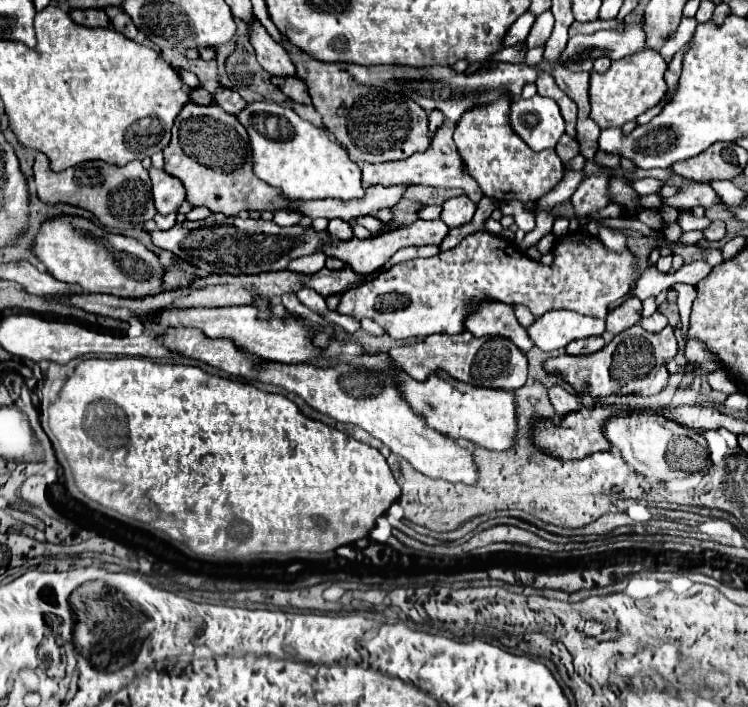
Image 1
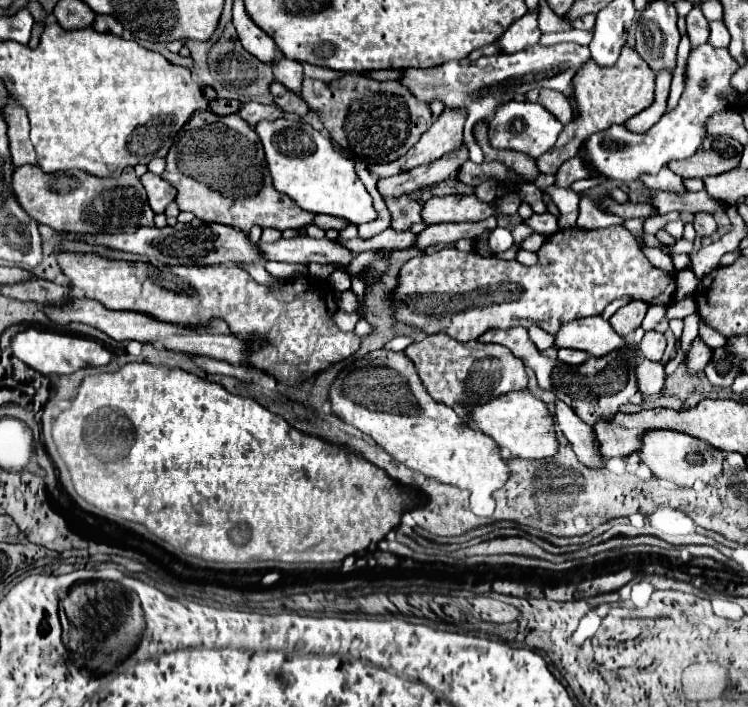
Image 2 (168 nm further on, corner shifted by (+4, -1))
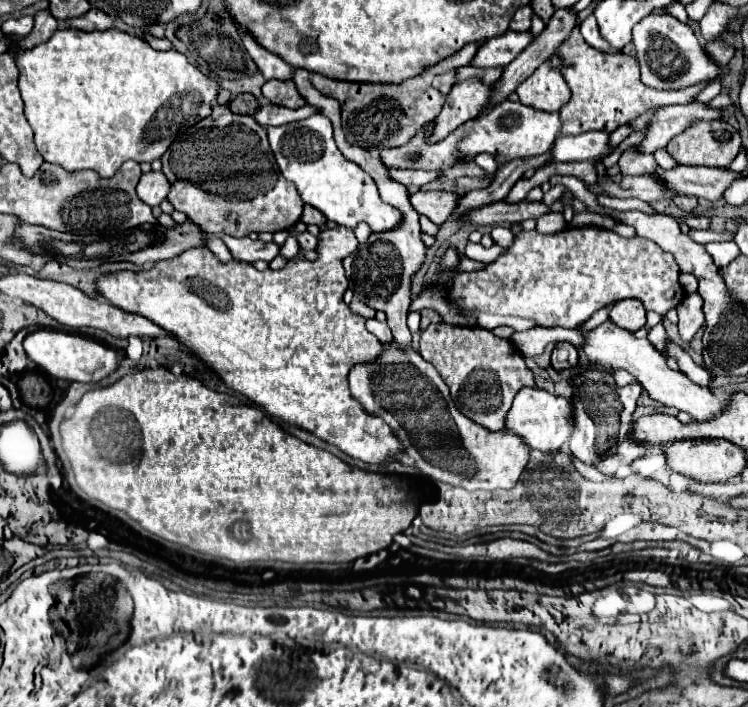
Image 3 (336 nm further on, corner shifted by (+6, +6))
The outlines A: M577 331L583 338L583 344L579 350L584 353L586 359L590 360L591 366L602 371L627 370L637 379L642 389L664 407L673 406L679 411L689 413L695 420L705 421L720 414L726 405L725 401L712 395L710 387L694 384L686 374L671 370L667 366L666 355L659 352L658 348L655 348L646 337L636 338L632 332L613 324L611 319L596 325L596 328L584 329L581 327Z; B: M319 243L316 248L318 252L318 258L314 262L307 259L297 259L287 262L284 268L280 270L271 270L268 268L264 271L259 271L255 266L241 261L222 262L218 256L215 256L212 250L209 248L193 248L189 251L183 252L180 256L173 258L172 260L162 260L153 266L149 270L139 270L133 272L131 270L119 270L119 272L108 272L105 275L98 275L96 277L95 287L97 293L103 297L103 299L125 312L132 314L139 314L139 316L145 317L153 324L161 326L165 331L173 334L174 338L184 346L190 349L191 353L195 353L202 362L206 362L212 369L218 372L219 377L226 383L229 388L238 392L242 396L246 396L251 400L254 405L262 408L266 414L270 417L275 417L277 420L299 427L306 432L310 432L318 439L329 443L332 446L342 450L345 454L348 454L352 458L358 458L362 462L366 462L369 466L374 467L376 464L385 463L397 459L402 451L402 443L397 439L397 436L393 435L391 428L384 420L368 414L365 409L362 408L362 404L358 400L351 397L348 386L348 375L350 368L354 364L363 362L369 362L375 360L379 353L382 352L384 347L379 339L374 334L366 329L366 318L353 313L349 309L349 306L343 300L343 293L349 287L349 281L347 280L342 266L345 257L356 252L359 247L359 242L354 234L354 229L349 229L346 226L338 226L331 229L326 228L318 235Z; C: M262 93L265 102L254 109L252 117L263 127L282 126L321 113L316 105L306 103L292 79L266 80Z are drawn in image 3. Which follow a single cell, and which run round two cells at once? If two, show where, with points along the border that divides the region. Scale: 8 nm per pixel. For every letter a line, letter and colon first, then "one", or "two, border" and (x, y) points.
A: one
B: one
C: two, border (265, 102), (277, 103), (291, 108), (301, 107), (305, 102)

